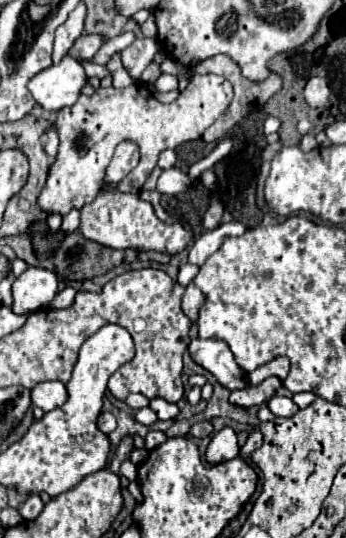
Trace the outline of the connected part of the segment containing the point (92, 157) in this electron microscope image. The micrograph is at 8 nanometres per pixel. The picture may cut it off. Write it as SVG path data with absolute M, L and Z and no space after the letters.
M194 75L192 81L188 83L188 87L180 93L180 97L174 101L174 103L160 103L146 85L142 83L132 83L124 89L116 89L116 87L98 87L92 95L80 95L78 101L70 107L64 107L58 111L58 121L54 123L58 135L60 135L60 147L58 147L58 157L54 161L54 165L50 167L50 173L48 173L48 181L46 181L46 187L42 189L40 197L38 197L38 205L46 211L46 213L60 213L60 215L66 215L70 209L80 209L82 205L86 203L92 203L98 193L102 191L102 187L106 187L106 167L112 159L112 153L114 153L114 147L124 141L124 139L130 139L134 141L138 147L140 147L140 163L138 167L132 169L132 173L126 175L126 179L122 179L118 183L118 191L126 191L126 193L140 193L146 177L150 175L150 171L156 167L156 159L158 159L158 153L164 151L164 149L176 149L180 143L186 143L186 141L192 141L192 139L198 139L202 137L204 129L208 129L224 111L226 107L230 105L234 97L234 91L230 87L230 81L228 79L222 79L218 75Z

